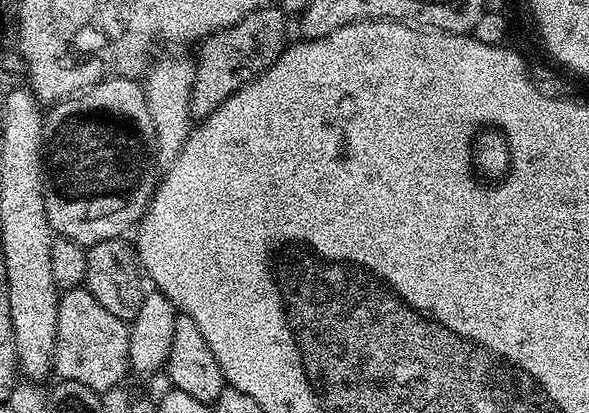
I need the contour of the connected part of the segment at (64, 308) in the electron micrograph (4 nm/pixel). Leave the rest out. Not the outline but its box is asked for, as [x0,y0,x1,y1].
[52,288,128,392]

